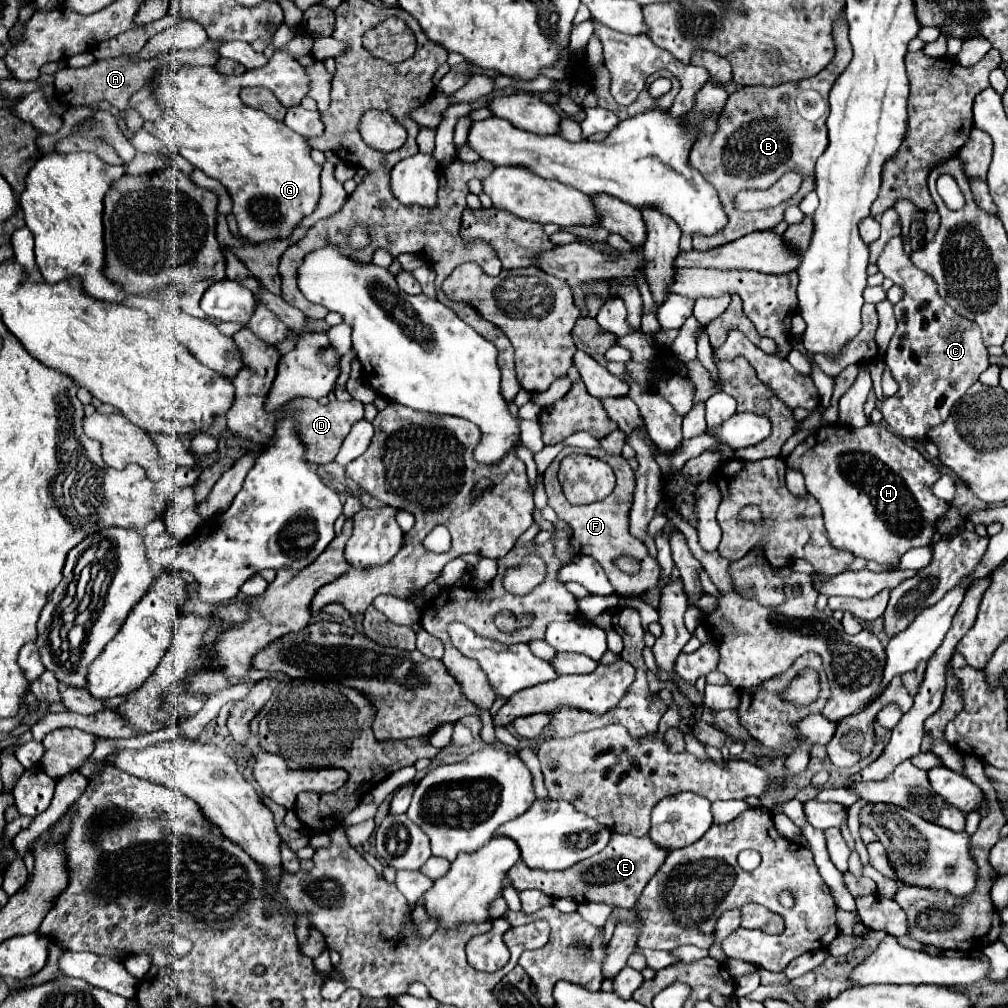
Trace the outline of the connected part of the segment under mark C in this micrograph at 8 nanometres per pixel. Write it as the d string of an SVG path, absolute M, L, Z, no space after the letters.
M901 237L889 239L877 259L879 271L905 289L903 301L895 305L897 331L887 349L887 365L901 385L897 395L883 399L881 413L887 425L907 439L925 437L927 429L941 425L951 407L989 367L989 353L983 345L977 323L955 315L937 293L935 281L917 269L903 249Z

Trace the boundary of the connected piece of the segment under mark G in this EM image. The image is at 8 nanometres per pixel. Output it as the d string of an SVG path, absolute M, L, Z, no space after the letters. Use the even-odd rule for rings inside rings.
M297 35L277 53L273 53L271 61L265 67L251 69L243 75L227 77L217 73L213 67L167 67L151 81L157 87L157 103L165 109L165 115L161 117L161 131L165 133L163 145L181 153L193 167L201 169L207 177L213 177L227 187L233 201L233 213L237 217L239 233L251 243L289 239L299 221L317 209L317 203L321 199L321 165L311 159L311 147L307 145L303 135L291 131L285 123L271 119L267 113L243 105L239 89L267 87L275 93L283 107L297 107L309 91L309 79L299 59L311 53L313 41L315 39L311 35Z

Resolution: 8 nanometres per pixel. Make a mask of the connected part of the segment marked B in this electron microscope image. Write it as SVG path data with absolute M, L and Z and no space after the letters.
M847 23L835 25L835 43L837 53L833 61L815 77L803 79L797 83L783 83L777 87L741 87L735 93L729 95L729 103L725 107L725 113L717 121L717 131L711 135L701 137L693 149L691 149L691 165L703 173L703 177L715 185L721 203L729 215L729 225L717 233L715 237L693 237L693 247L697 251L709 251L715 247L721 247L723 243L731 243L743 235L749 235L753 231L765 231L775 229L783 221L785 209L769 209L769 211L755 211L755 213L743 213L735 211L733 199L735 193L743 189L767 189L775 185L787 171L797 171L803 175L803 193L811 193L815 189L815 163L819 155L827 149L827 125L821 117L815 123L805 121L795 107L795 99L803 89L819 89L823 93L823 99L827 99L831 91L831 83L845 71L847 63L851 61L851 43L847 39Z

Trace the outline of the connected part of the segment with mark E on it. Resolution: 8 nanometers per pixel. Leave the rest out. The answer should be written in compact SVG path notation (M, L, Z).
M613 833L611 843L601 853L597 853L589 859L583 859L569 869L535 871L535 869L527 867L523 861L517 861L509 869L507 875L511 877L513 887L517 891L539 889L553 899L571 897L577 903L595 901L595 903L605 903L605 905L611 905L611 907L631 909L637 903L643 887L649 883L649 879L655 875L655 871L659 871L659 867L665 863L667 855L669 855L669 851L663 851L663 847L655 847L655 843L651 843L651 837L635 837L635 835Z

